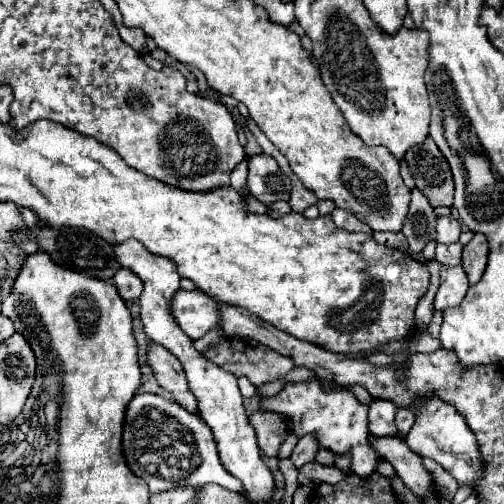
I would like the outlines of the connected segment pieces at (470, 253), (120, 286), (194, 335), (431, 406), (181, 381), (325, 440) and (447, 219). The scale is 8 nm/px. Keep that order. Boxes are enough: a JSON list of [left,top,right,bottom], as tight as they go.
[[463,234,489,284],[113,268,143,302],[171,290,219,340],[405,398,481,486],[147,344,197,414],[261,376,383,480],[437,216,461,244]]

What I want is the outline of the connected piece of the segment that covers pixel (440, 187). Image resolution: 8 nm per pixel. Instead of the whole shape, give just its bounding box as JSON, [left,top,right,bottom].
[405,138,453,208]

